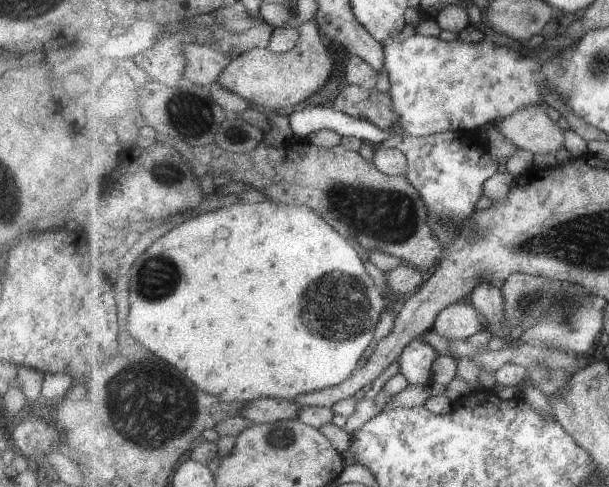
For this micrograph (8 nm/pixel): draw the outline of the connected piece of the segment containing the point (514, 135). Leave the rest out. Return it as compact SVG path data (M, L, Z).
M543 107L520 109L497 122L497 127L520 149L532 151L535 155L556 155L566 148L564 128L554 122Z

